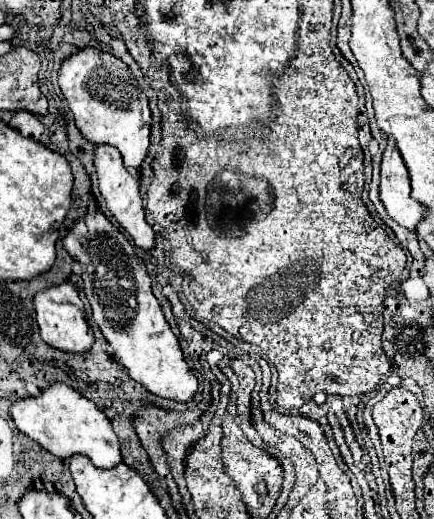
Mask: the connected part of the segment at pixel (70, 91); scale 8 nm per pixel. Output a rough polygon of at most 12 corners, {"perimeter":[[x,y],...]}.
{"perimeter":[[86,47],[58,85],[82,137],[140,169],[152,111],[130,69]]}

